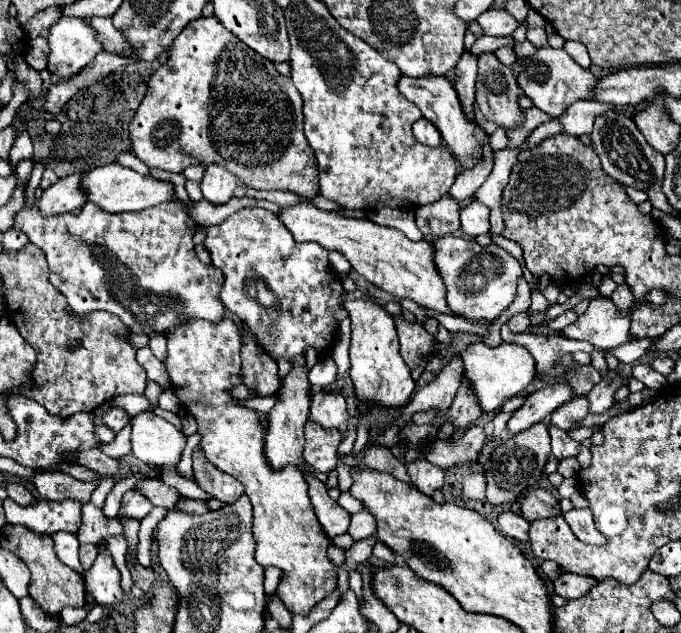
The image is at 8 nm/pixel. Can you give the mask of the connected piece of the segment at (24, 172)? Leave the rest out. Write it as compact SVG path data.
M23 160L15 166L15 174L17 174L17 182L19 184L25 184L29 180L29 174L31 174L31 168L33 168L33 160Z

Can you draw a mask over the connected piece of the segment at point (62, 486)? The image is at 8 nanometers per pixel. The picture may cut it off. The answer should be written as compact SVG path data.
M37 472L27 482L33 482L39 498L45 500L67 500L75 498L83 504L89 500L97 482L81 482L65 472Z

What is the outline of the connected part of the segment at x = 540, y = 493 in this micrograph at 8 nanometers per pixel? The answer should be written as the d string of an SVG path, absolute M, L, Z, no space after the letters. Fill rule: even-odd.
M535 488L531 492L527 492L527 496L521 502L521 514L533 522L539 518L551 518L551 516L559 516L559 502L543 488Z

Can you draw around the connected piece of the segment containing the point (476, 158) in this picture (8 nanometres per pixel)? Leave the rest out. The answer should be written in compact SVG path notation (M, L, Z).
M403 76L399 80L399 90L407 100L411 100L421 110L421 114L431 124L437 126L443 140L447 142L447 148L455 154L455 158L463 170L471 170L483 162L483 146L489 142L489 134L475 120L471 120L465 114L453 84L445 76L425 76L425 78Z

